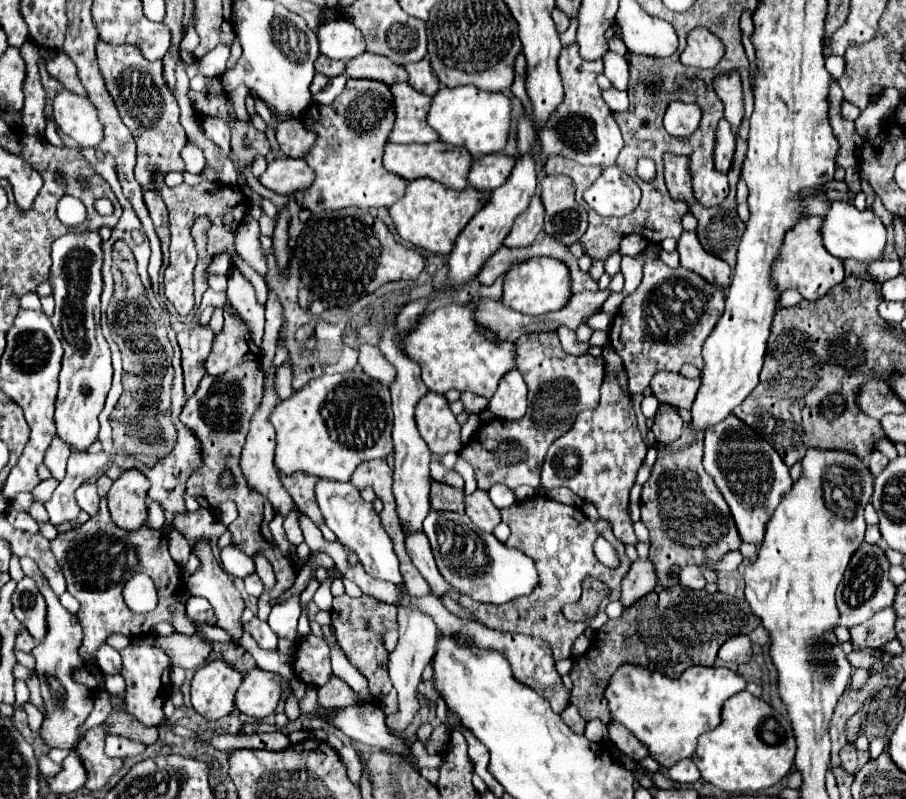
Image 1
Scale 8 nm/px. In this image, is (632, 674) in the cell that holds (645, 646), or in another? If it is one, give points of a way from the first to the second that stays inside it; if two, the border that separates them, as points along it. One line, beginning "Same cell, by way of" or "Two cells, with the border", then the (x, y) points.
Two cells, with the border (607, 686), (610, 678), (623, 665), (640, 665), (663, 674)

